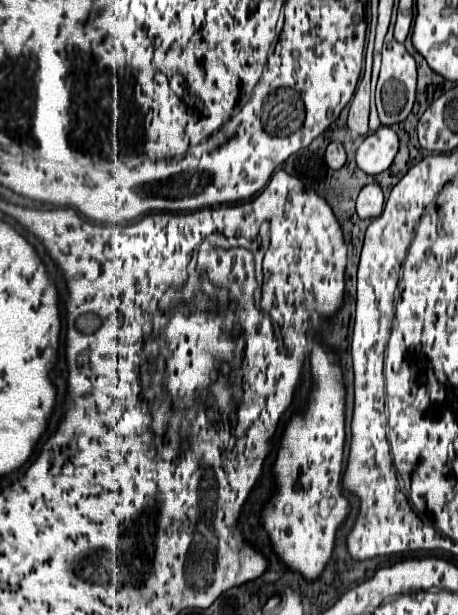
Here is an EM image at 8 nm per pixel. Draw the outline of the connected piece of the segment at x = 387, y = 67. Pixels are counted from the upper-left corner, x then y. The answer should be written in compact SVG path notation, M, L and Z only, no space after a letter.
M391 34L385 40L383 46L383 66L379 74L379 84L377 88L385 88L387 82L399 82L405 86L409 106L415 100L415 88L417 88L417 64L415 58L407 52L403 44L399 44Z

